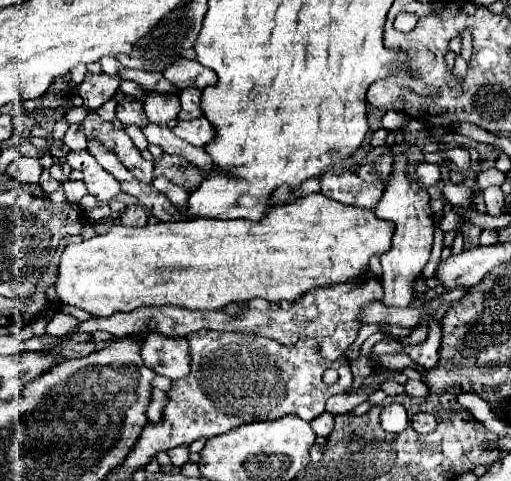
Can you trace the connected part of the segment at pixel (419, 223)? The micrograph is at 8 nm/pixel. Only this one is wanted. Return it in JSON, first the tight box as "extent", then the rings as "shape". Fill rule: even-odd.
{"extent":[376,155,434,307],"shape":[[[400,155],[394,159],[394,169],[388,181],[388,187],[376,205],[376,217],[388,219],[396,225],[396,233],[392,237],[392,249],[380,257],[382,261],[382,287],[384,287],[384,305],[386,307],[410,307],[416,297],[414,283],[422,275],[434,239],[434,213],[430,209],[430,195],[424,187],[412,181],[406,175],[406,157]]]}

